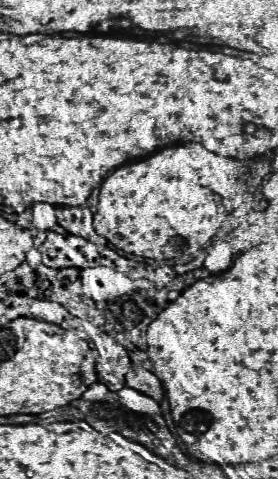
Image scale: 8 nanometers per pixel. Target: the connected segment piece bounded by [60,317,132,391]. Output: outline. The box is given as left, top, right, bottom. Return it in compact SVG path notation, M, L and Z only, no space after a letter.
M70 317L70 319L64 319L60 323L60 327L70 333L76 333L78 337L84 337L86 341L92 343L92 347L98 353L96 373L110 391L120 391L126 385L124 377L126 377L128 369L132 369L132 361L130 361L130 355L124 345L120 345L110 333L102 331L98 325L94 325L92 321L86 321L86 319Z

